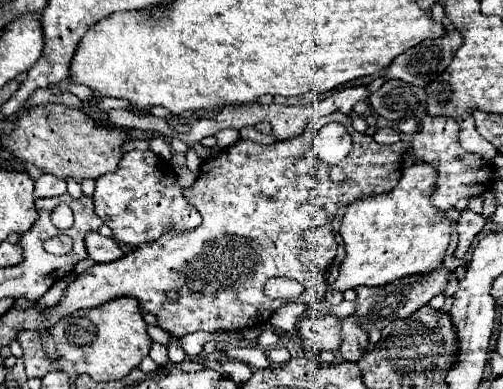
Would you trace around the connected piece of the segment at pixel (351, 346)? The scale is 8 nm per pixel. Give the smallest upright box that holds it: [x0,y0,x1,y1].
[339,315,369,363]

